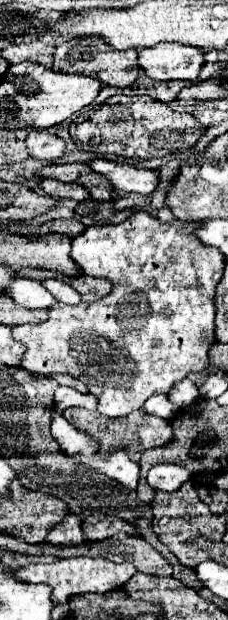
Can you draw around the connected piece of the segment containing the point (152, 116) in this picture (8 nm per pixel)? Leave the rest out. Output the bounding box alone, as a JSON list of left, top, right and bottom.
[70,95,206,161]

